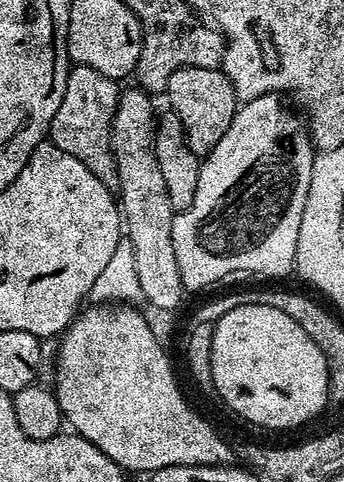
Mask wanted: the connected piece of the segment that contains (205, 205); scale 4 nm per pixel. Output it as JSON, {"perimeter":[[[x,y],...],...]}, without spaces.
{"perimeter":[[[276,94],[259,96],[253,100],[245,100],[239,105],[218,146],[203,157],[198,174],[198,190],[194,190],[194,202],[186,210],[175,213],[172,217],[172,238],[174,246],[174,258],[177,259],[178,274],[182,276],[185,289],[204,288],[207,284],[216,284],[223,276],[231,272],[257,272],[260,276],[284,276],[296,267],[296,251],[298,250],[298,230],[302,226],[302,210],[306,206],[306,194],[310,190],[310,174],[314,159],[313,149],[306,137],[305,129],[288,113],[289,105],[283,104],[281,97]]]}

